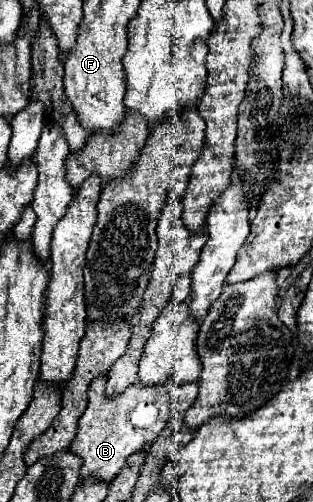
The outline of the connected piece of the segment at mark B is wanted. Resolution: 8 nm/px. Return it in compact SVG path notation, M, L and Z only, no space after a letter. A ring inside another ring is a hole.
M96 376L88 388L88 406L78 420L76 438L70 446L70 450L84 460L80 478L96 476L104 482L112 482L114 476L124 468L130 454L156 440L170 416L170 390L174 384L176 382L172 378L154 386L142 386L140 382L134 382L126 388L126 392L110 398L104 392L106 376Z

